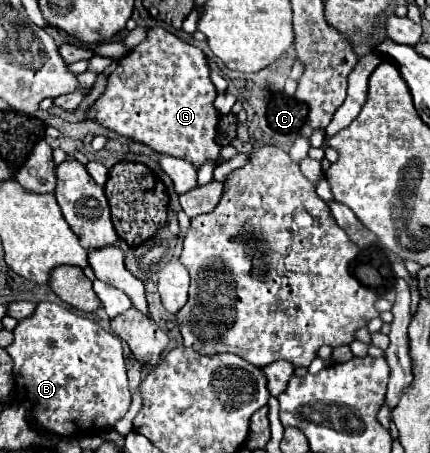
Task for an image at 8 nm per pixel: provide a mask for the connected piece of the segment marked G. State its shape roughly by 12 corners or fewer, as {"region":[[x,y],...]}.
{"region":[[161,26],[89,118],[199,168],[219,114],[197,46]]}

